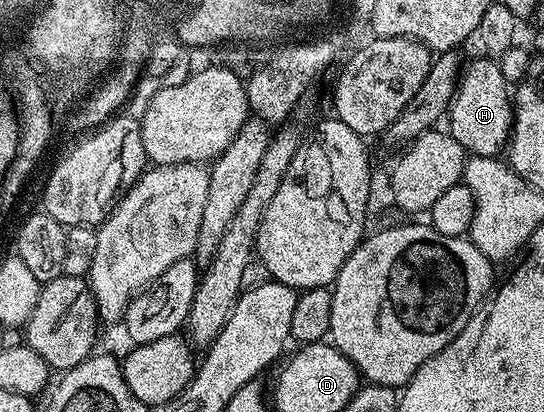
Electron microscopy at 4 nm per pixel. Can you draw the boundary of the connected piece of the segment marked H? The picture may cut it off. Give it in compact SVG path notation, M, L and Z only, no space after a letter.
M480 58L464 65L461 79L457 82L457 92L449 101L447 113L447 131L449 135L459 142L459 146L465 148L469 156L491 156L500 157L506 151L509 143L509 133L513 131L513 106L511 103L511 84L505 81L501 68L496 59Z

